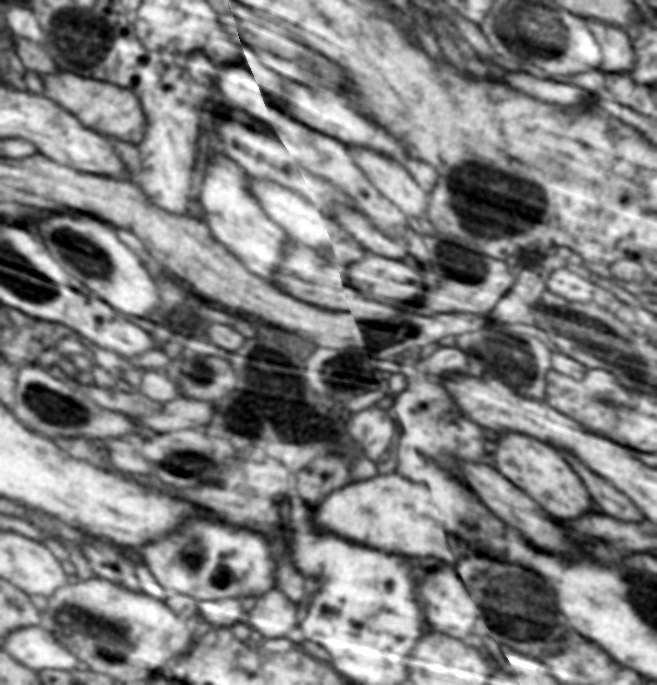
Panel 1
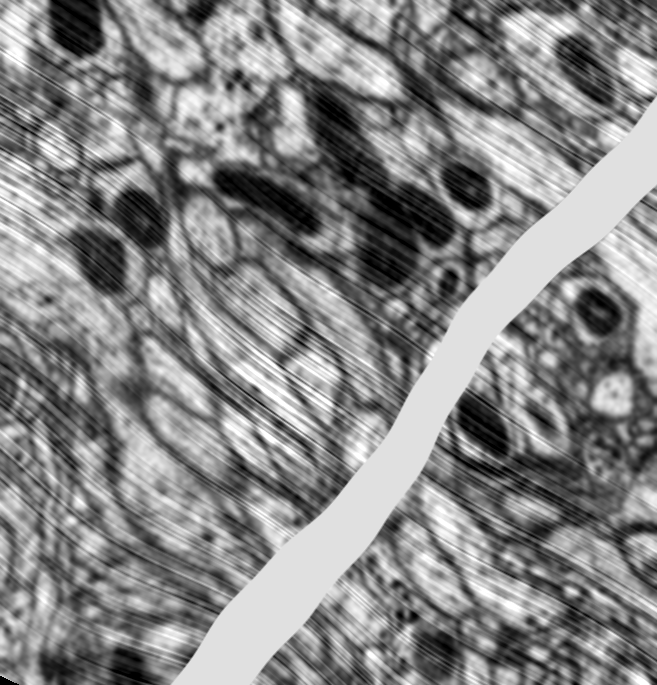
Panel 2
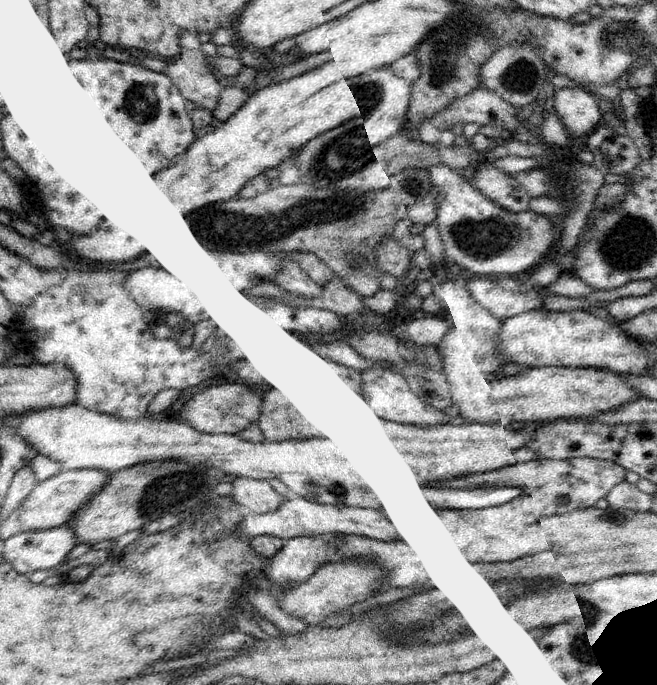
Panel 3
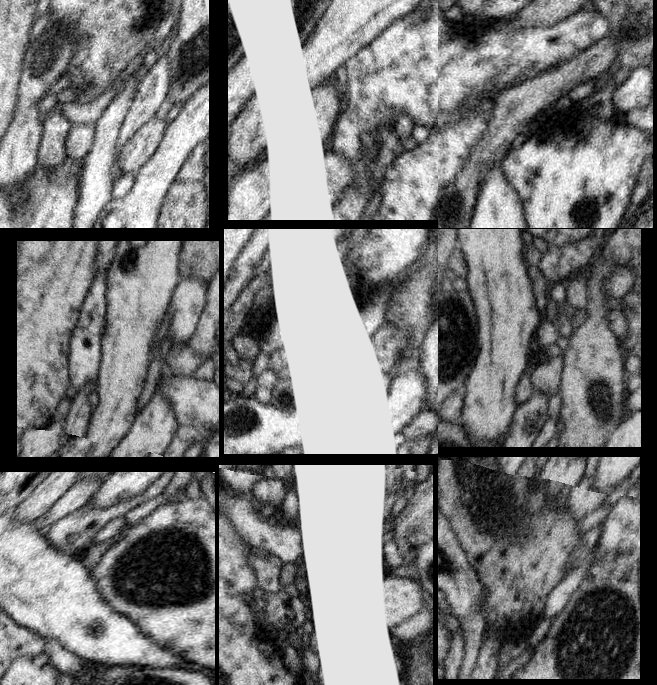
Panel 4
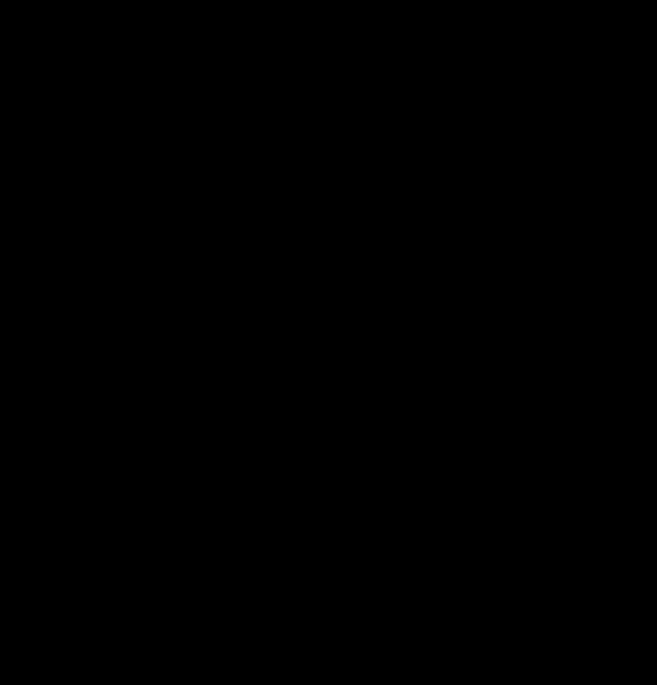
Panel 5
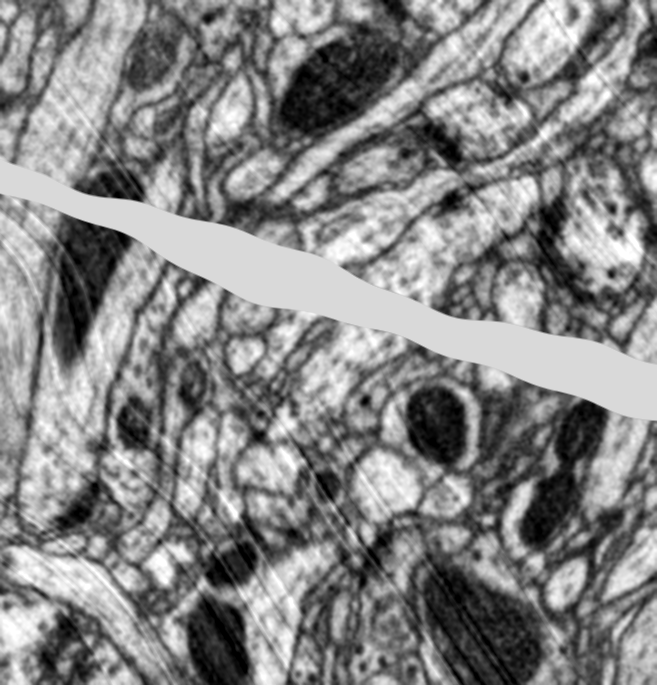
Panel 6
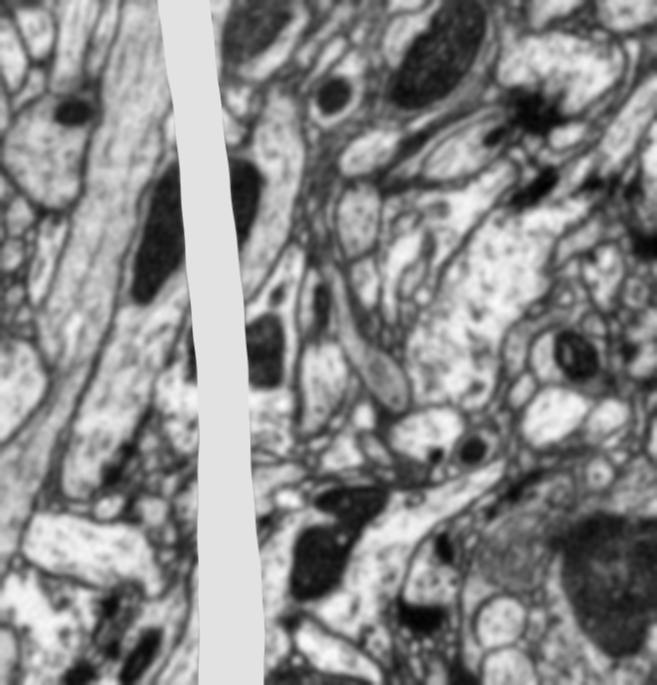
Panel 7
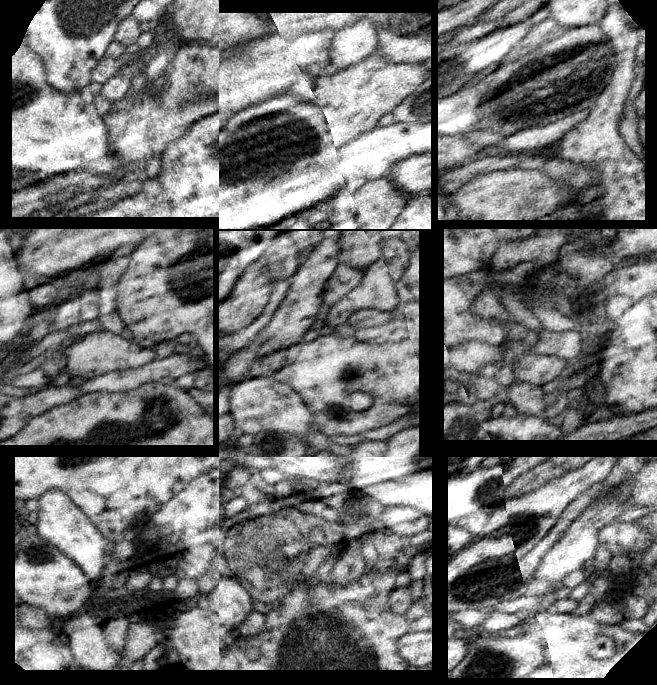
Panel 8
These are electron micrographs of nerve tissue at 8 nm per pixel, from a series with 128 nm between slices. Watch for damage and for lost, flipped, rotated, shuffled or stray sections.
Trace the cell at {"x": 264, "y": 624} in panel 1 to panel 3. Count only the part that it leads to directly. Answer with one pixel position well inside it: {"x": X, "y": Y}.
{"x": 192, "y": 75}

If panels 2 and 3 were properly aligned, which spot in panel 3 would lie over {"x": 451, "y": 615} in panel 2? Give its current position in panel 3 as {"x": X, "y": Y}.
{"x": 650, "y": 398}

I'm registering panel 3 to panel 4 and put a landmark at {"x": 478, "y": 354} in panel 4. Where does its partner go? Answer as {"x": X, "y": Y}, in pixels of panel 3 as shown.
{"x": 337, "y": 119}

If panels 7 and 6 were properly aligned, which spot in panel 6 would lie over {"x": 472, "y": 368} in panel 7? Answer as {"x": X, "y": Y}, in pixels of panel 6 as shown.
{"x": 333, "y": 399}

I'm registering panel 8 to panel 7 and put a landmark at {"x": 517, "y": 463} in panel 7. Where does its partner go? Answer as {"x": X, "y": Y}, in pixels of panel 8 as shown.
{"x": 308, "y": 475}

